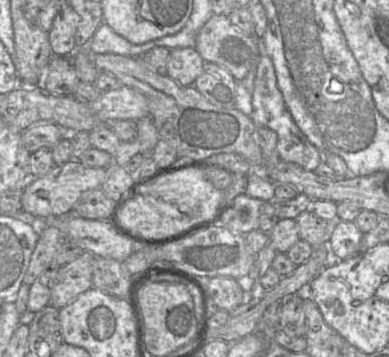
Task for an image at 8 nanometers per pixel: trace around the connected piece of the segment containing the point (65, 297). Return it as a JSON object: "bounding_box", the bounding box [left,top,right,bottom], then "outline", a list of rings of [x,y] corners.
{"bounding_box":[49,252,95,309],"outline":[[[84,252],[72,262],[58,269],[49,305],[58,309],[66,306],[77,296],[92,288],[92,271],[95,256]]]}

